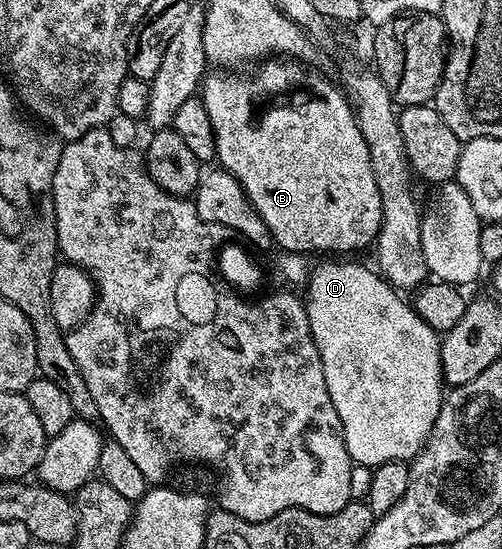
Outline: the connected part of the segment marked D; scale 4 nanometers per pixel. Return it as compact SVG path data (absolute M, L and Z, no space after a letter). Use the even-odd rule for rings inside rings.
M321 264L312 269L307 281L309 296L304 297L307 318L311 326L311 334L315 346L319 350L319 358L323 362L323 378L327 378L327 394L331 394L331 402L335 402L335 411L343 422L343 434L347 442L347 454L354 464L366 464L374 469L379 464L396 460L412 461L424 448L431 430L435 426L435 418L439 418L439 410L443 399L443 373L441 370L441 341L439 333L423 320L414 305L404 300L402 293L394 288L380 271L368 268L365 264Z

